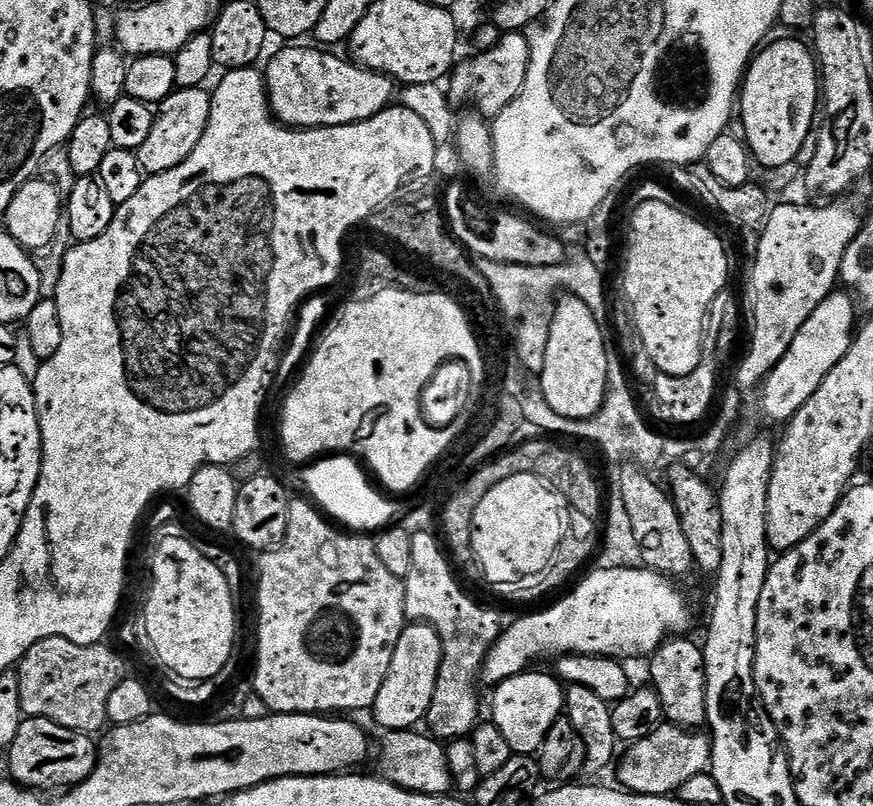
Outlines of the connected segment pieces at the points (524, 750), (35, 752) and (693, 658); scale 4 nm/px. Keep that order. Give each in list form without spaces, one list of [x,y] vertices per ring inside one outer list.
[[[529,670],[510,678],[506,682],[495,685],[492,696],[491,723],[502,730],[502,738],[510,742],[513,753],[517,756],[532,756],[539,753],[544,744],[546,734],[554,726],[556,720],[561,719],[565,711],[565,685],[555,675],[547,676],[544,672]]]
[[[33,716],[21,719],[18,738],[14,738],[6,755],[15,783],[29,790],[67,790],[90,778],[96,768],[98,744],[89,733],[75,732],[46,718]]]
[[[669,638],[651,657],[648,672],[652,675],[651,687],[656,689],[662,702],[664,720],[685,730],[700,730],[705,727],[706,714],[706,666],[704,649],[692,638]]]

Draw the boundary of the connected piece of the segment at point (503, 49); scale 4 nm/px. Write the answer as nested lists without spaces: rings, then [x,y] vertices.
[[[505,32],[492,49],[477,51],[469,60],[461,59],[453,67],[446,84],[449,100],[453,105],[473,104],[475,111],[491,122],[495,120],[522,90],[526,70],[530,70],[530,46],[524,32]]]

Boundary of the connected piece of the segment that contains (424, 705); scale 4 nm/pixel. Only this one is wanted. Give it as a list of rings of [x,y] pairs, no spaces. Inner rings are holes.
[[[415,622],[405,625],[395,647],[382,689],[372,707],[372,714],[383,731],[409,731],[427,717],[433,702],[434,687],[437,685],[441,666],[441,639],[428,624]]]

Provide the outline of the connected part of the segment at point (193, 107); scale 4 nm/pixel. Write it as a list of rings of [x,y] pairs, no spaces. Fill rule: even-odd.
[[[207,87],[177,88],[172,95],[167,96],[155,109],[154,130],[150,130],[146,142],[142,142],[142,146],[135,151],[142,171],[148,176],[157,176],[186,162],[186,158],[194,154],[194,146],[202,142],[202,134],[206,134],[211,105],[212,93]]]

